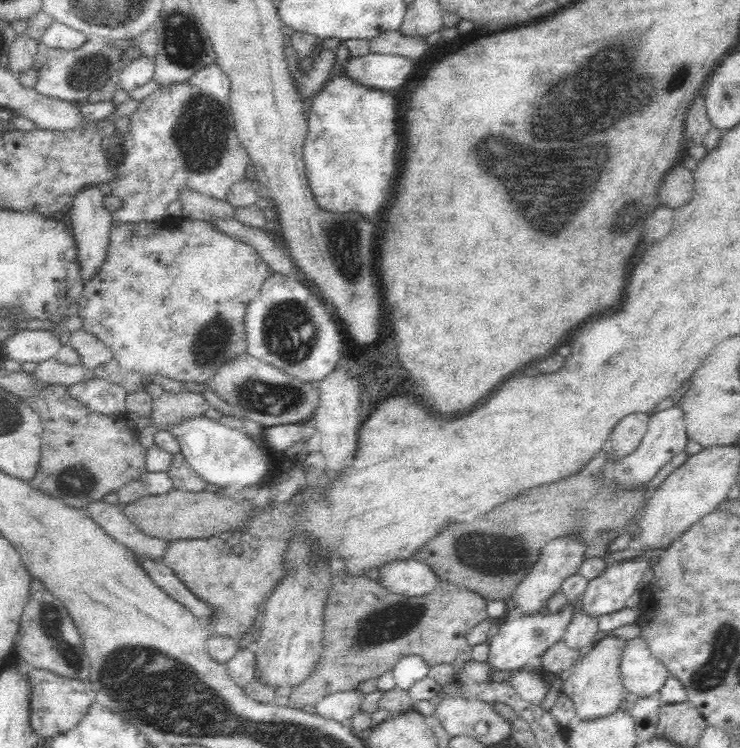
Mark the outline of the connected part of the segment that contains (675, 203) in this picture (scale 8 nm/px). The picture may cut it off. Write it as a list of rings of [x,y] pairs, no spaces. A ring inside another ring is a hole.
[[[680,163],[676,164],[666,172],[659,184],[657,204],[675,209],[690,202],[694,184],[693,172]]]

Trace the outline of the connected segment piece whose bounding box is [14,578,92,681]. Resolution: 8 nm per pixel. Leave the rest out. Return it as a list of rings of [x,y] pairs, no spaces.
[[[34,578],[31,581],[29,600],[30,606],[22,611],[19,632],[14,637],[14,652],[20,656],[22,666],[42,668],[64,678],[88,679],[92,669],[84,651],[82,637],[69,612]]]

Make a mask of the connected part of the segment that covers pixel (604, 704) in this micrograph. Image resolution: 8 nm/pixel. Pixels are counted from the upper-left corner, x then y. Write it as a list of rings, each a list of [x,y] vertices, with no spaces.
[[[605,636],[594,646],[586,651],[584,658],[579,660],[569,671],[568,678],[563,683],[558,683],[560,692],[572,699],[575,708],[575,721],[586,721],[602,718],[616,712],[625,704],[626,690],[619,677],[619,659],[622,656],[622,645],[624,640],[614,636]]]

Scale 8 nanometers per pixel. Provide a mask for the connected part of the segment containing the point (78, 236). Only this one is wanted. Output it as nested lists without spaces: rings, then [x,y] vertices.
[[[100,187],[84,188],[78,192],[73,200],[72,208],[68,212],[69,220],[72,222],[72,235],[74,237],[77,261],[79,262],[79,275],[84,284],[98,274],[106,258],[106,250],[110,246],[110,232],[113,220],[111,212],[105,207]]]

